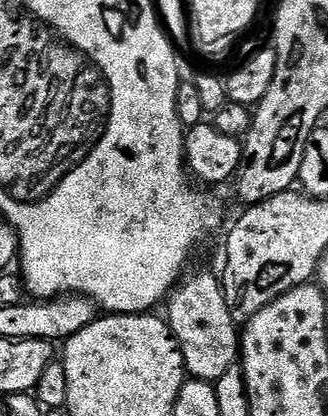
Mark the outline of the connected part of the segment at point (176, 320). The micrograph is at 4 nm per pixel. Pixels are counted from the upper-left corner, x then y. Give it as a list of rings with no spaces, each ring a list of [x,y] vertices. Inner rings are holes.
[[[191,273],[174,288],[168,298],[169,329],[183,351],[186,374],[194,381],[216,383],[238,364],[241,351],[239,321],[229,310],[218,274],[216,277],[213,273]]]

